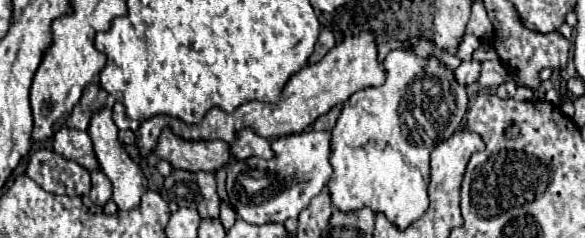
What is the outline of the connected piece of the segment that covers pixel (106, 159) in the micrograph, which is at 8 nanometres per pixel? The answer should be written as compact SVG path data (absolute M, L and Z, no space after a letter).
M103 108L97 114L93 114L87 132L89 132L91 140L93 140L93 150L95 150L95 156L97 156L97 162L99 162L99 170L113 184L111 200L119 206L119 210L133 210L133 208L137 208L139 202L141 202L141 196L147 190L147 178L141 172L141 168L131 160L131 156L121 150L121 144L117 140L117 126L115 126L115 122L111 118L111 108Z

